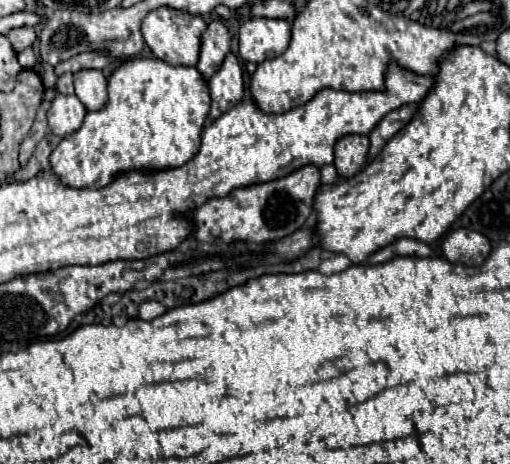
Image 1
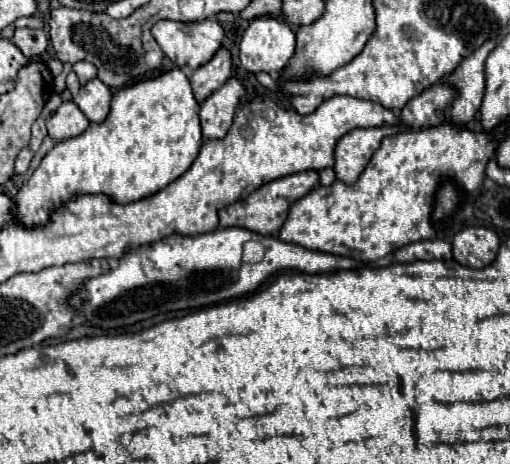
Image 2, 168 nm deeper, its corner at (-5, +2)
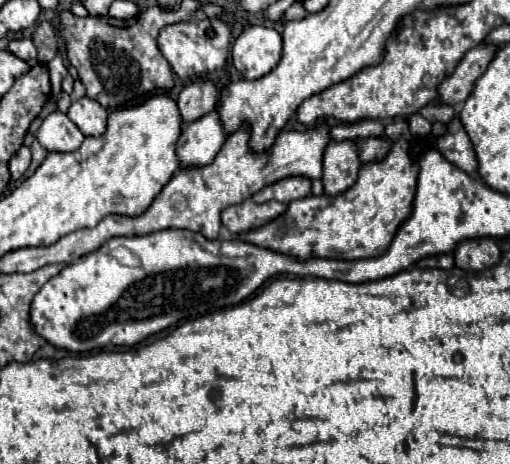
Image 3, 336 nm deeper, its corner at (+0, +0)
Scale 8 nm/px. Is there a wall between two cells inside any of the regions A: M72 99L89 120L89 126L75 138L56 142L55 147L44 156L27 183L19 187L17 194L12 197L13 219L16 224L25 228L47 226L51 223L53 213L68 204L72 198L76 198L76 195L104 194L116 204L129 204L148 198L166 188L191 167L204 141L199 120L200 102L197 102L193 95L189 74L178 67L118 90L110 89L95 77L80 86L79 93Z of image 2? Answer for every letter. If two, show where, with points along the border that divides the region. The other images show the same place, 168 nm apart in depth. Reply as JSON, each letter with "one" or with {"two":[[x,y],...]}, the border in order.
{"A":{"two":[[113,90],[106,118],[98,123],[89,123]]}}

